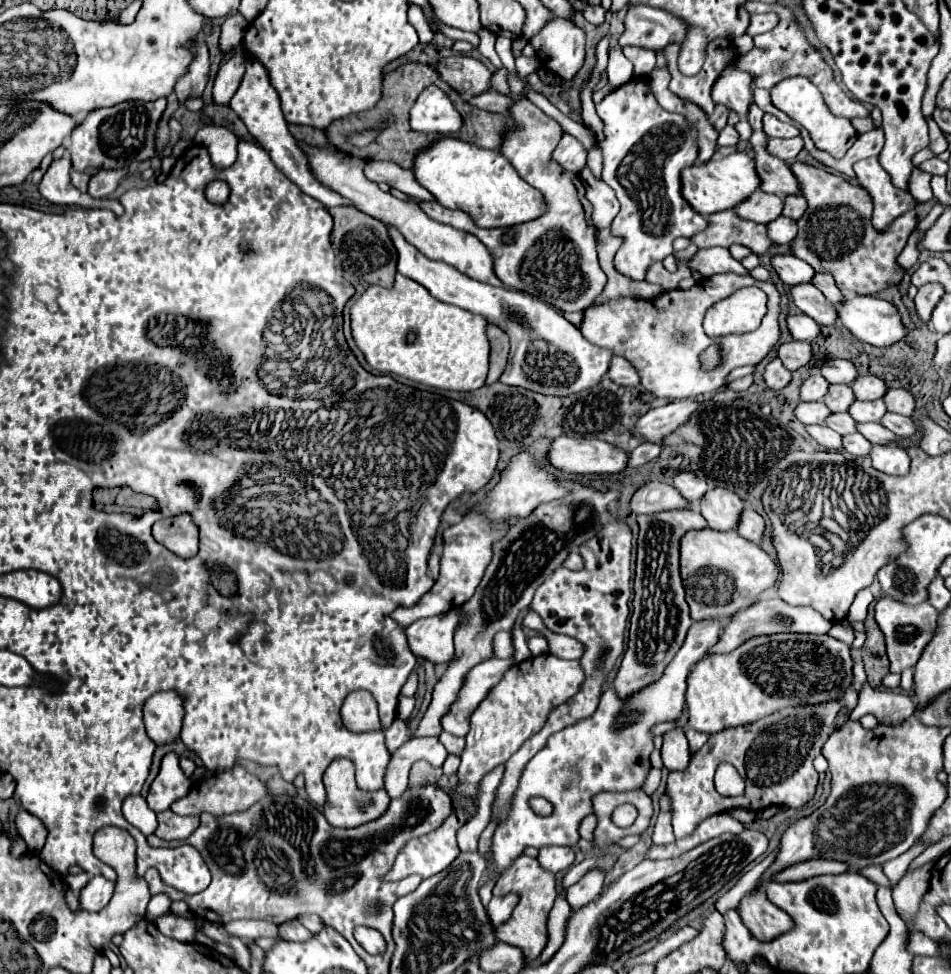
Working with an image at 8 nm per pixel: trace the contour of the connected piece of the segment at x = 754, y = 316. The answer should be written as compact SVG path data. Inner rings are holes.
M742 289L728 299L714 303L706 311L704 331L710 337L748 333L754 331L766 315L766 295L758 295L756 289Z

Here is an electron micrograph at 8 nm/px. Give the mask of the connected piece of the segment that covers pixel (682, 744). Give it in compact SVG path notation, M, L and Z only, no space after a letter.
M676 727L664 735L662 761L668 771L684 771L688 767L690 751L688 751L688 739L682 729Z

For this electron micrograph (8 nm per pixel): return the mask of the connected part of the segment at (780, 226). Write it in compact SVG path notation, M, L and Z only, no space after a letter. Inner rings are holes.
M778 217L768 225L768 235L778 245L790 245L792 239L796 239L798 235L798 225L794 219Z

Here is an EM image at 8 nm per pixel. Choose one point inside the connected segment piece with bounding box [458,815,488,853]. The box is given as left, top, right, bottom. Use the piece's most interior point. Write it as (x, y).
(468, 837)

